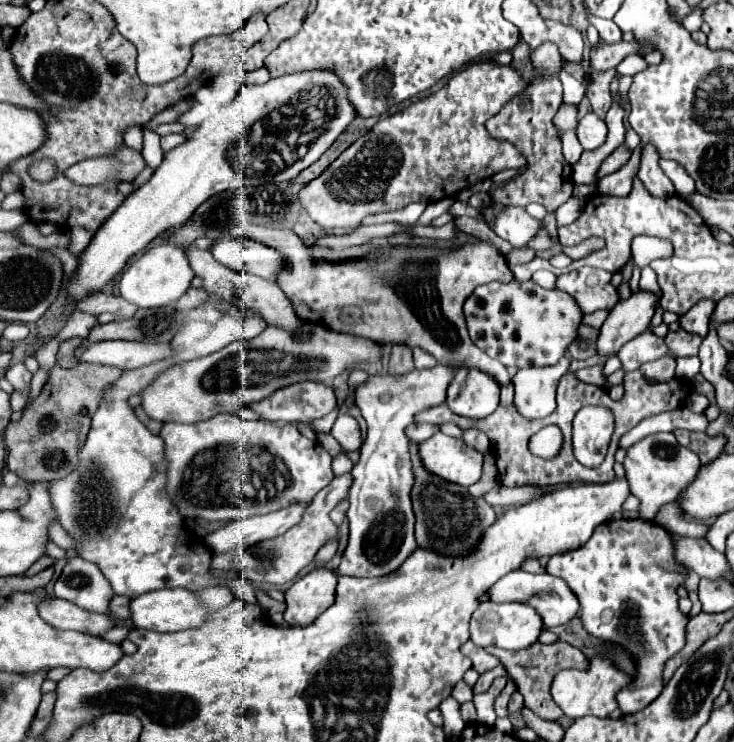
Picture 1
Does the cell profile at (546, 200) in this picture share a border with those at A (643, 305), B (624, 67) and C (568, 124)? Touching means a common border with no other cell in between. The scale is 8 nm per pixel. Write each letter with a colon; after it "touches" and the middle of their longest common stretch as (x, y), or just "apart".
A: apart
B: apart
C: touches (554, 124)

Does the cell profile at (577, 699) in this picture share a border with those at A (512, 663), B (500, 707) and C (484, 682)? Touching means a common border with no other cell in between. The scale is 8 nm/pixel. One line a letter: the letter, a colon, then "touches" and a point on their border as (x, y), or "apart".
A: touches (555, 677)
B: apart
C: apart

